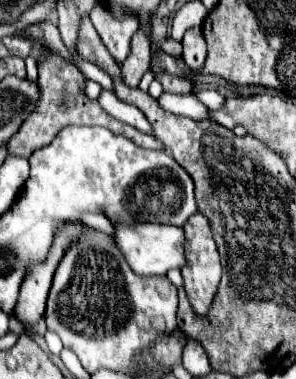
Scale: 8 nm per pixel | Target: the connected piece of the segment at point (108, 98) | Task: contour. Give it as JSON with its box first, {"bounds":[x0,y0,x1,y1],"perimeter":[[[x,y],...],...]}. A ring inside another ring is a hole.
{"bounds":[97,90,153,134],"perimeter":[[[101,90],[101,94],[99,94],[99,100],[97,100],[99,104],[101,104],[101,108],[109,114],[109,116],[113,116],[115,120],[121,120],[121,122],[125,122],[125,124],[129,124],[129,126],[133,126],[133,128],[137,128],[139,132],[147,132],[147,134],[153,134],[153,130],[151,130],[151,124],[147,122],[147,118],[145,118],[145,114],[137,108],[137,106],[131,106],[131,104],[127,104],[127,102],[123,102],[123,100],[119,100],[117,96],[115,96],[115,92],[111,92],[111,90]]]}

